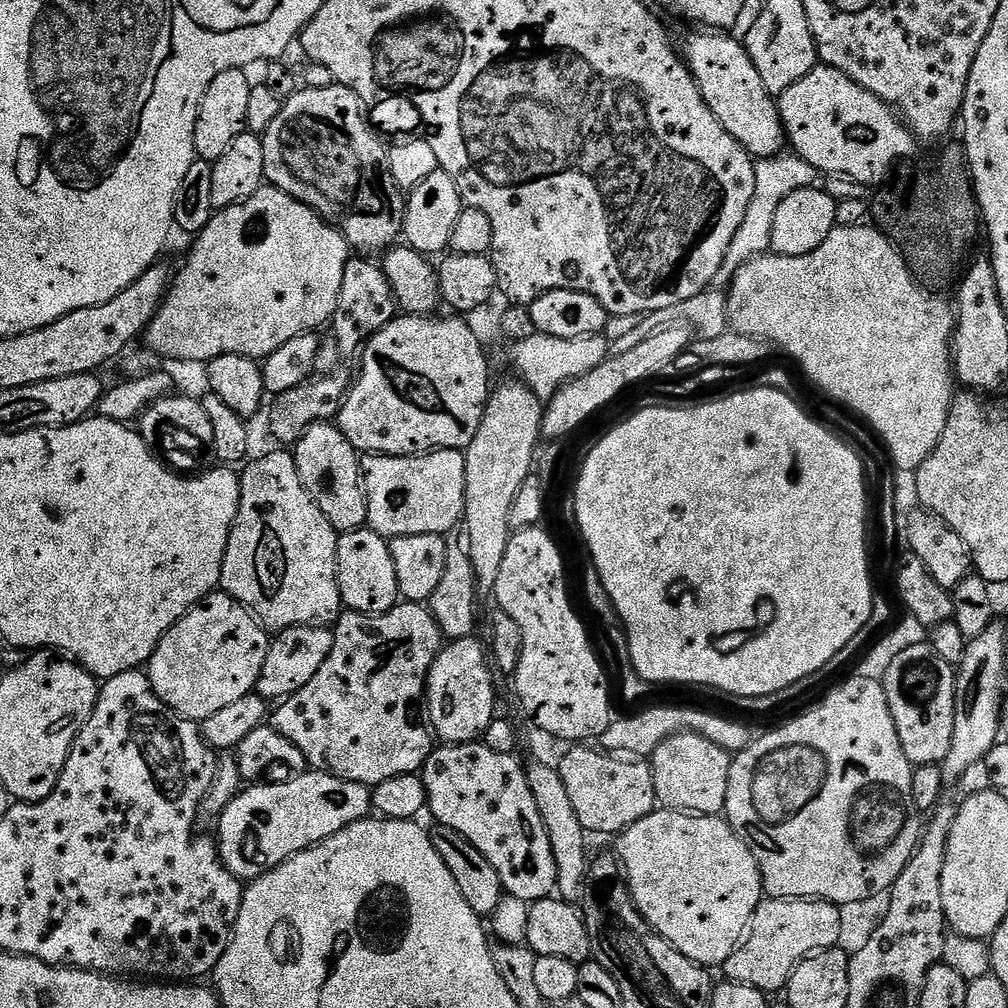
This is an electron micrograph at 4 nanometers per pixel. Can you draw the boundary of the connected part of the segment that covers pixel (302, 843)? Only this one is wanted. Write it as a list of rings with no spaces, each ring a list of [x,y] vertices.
[[[305,770],[293,775],[285,784],[256,782],[239,791],[220,815],[218,825],[218,851],[224,867],[241,882],[257,880],[263,872],[276,868],[294,854],[320,844],[326,838],[338,834],[346,826],[365,819],[373,811],[369,785],[345,780],[343,775],[331,776],[328,772]]]

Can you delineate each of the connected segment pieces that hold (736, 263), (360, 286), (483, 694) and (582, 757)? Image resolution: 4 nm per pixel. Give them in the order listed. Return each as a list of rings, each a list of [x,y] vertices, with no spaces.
[[[795,154],[760,158],[755,161],[755,165],[754,198],[750,202],[750,210],[746,210],[746,218],[742,218],[742,226],[738,226],[738,234],[734,234],[734,238],[730,242],[730,250],[726,250],[726,258],[716,275],[715,283],[720,286],[731,285],[732,278],[739,268],[769,251],[774,214],[777,213],[782,200],[792,191],[799,188],[810,188],[817,183],[816,169],[809,166],[801,156]]]
[[[353,255],[346,262],[346,274],[342,278],[342,290],[338,298],[336,316],[330,324],[332,336],[336,340],[360,340],[381,330],[395,320],[398,315],[396,296],[392,293],[390,282],[386,278],[383,267],[376,264],[372,258],[365,258],[363,255]]]
[[[471,635],[445,643],[428,671],[426,720],[433,733],[439,739],[441,736],[444,739],[441,741],[448,746],[479,741],[490,722],[498,716],[496,684],[492,681],[494,672],[490,667],[490,656],[485,641],[483,644],[476,639],[475,635]]]
[[[572,746],[558,771],[578,822],[588,834],[601,832],[604,836],[615,837],[634,826],[634,822],[657,811],[654,774],[647,759],[621,758],[603,750],[595,752],[592,746]]]

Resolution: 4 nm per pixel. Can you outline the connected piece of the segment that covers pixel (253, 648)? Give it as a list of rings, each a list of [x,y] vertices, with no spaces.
[[[217,590],[196,603],[177,624],[158,642],[154,654],[148,659],[146,675],[152,686],[152,693],[170,711],[178,713],[185,720],[197,722],[210,718],[218,710],[238,702],[238,698],[253,695],[262,666],[266,666],[270,636],[261,628],[260,621],[232,596]]]

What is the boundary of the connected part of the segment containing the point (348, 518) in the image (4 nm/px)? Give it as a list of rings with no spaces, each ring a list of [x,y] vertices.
[[[335,423],[310,426],[294,446],[294,455],[302,486],[306,486],[310,498],[314,498],[337,533],[353,532],[367,525],[368,503],[364,497],[364,478],[360,475],[362,456]]]

